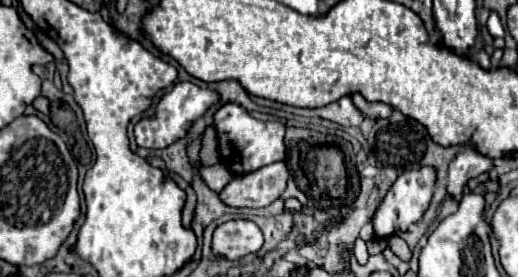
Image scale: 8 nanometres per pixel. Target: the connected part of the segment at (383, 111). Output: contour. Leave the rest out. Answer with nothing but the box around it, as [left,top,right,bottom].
[352,93,392,119]

